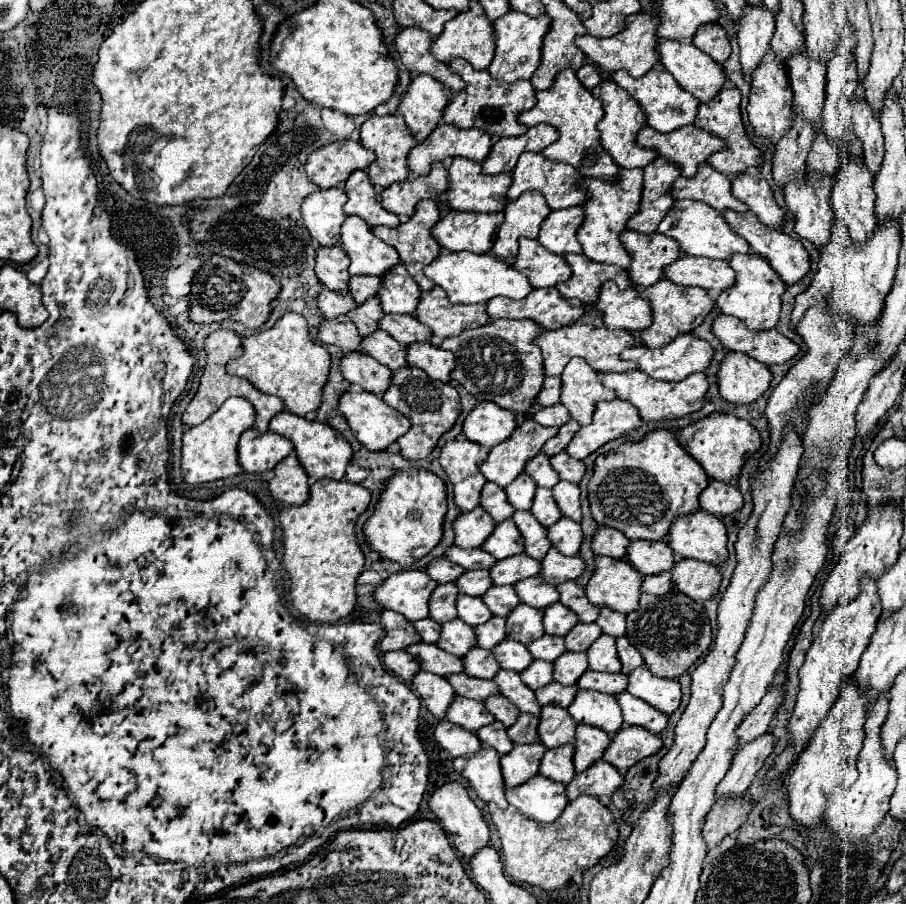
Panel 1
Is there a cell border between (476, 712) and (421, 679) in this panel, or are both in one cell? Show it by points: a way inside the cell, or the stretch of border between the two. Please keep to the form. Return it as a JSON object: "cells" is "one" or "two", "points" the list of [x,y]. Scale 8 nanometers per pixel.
{"cells":"two","points":[[443,720],[444,715],[447,713],[448,707],[452,704],[452,701],[455,700],[455,696]]}

